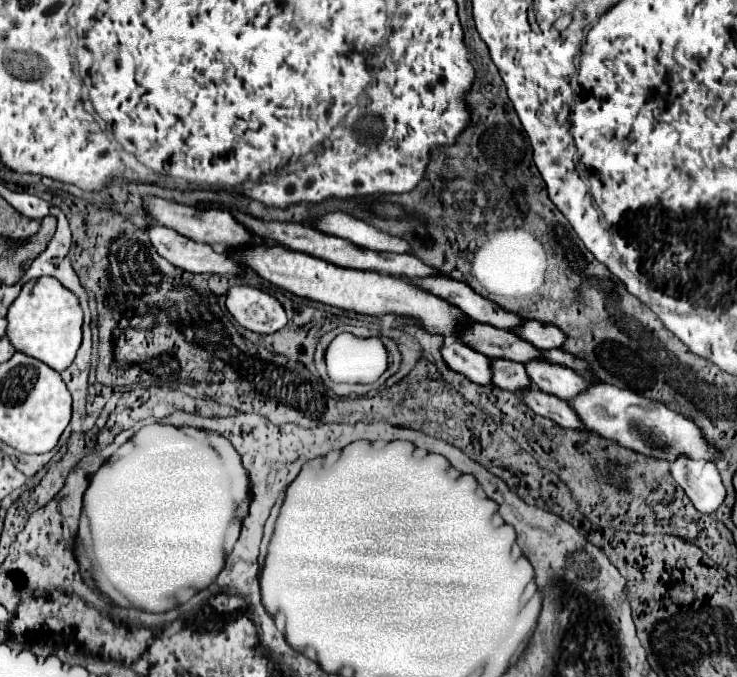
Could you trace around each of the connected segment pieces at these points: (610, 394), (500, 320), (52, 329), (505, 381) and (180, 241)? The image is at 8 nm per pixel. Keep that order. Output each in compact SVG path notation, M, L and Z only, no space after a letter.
M588 383L586 389L570 401L570 407L576 411L586 429L598 431L638 453L662 457L668 461L674 461L678 453L706 461L716 459L716 449L704 441L702 431L698 431L692 421L686 421L686 417L670 411L662 403L646 401L644 397L638 397L626 389L618 389L610 383Z
M428 275L428 277L400 277L444 301L458 307L462 313L466 313L470 319L478 323L488 323L498 329L514 329L514 325L520 325L522 319L518 319L514 313L504 311L496 303L480 297L474 293L466 283L460 283L446 275Z
M40 277L22 287L22 293L8 309L8 339L16 351L30 355L54 371L64 371L74 361L78 345L82 341L82 309L74 293L66 291L54 277Z
M490 359L490 373L492 383L502 389L510 389L516 393L518 389L530 387L530 379L526 377L522 363L514 363L510 359Z
M150 225L148 229L154 249L168 259L172 265L186 269L190 273L208 273L208 275L238 275L242 267L226 251L218 253L212 245L196 243L174 229L164 225Z

